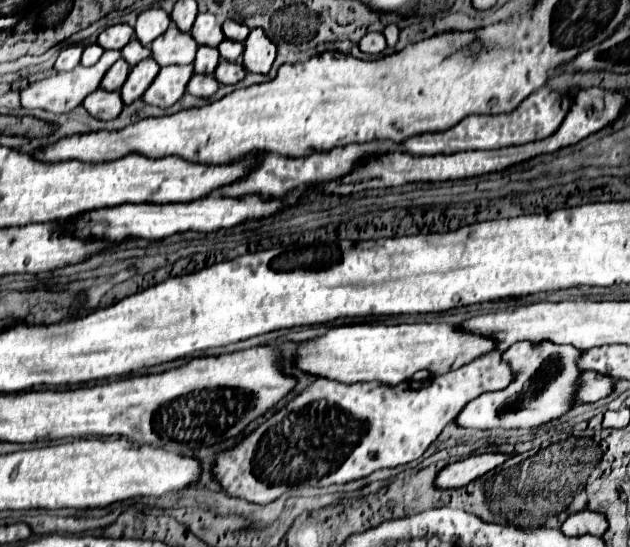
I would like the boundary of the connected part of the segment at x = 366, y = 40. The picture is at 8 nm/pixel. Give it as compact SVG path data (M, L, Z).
M368 33L362 37L360 41L360 49L364 53L370 53L370 55L378 55L386 49L386 39L382 33Z

